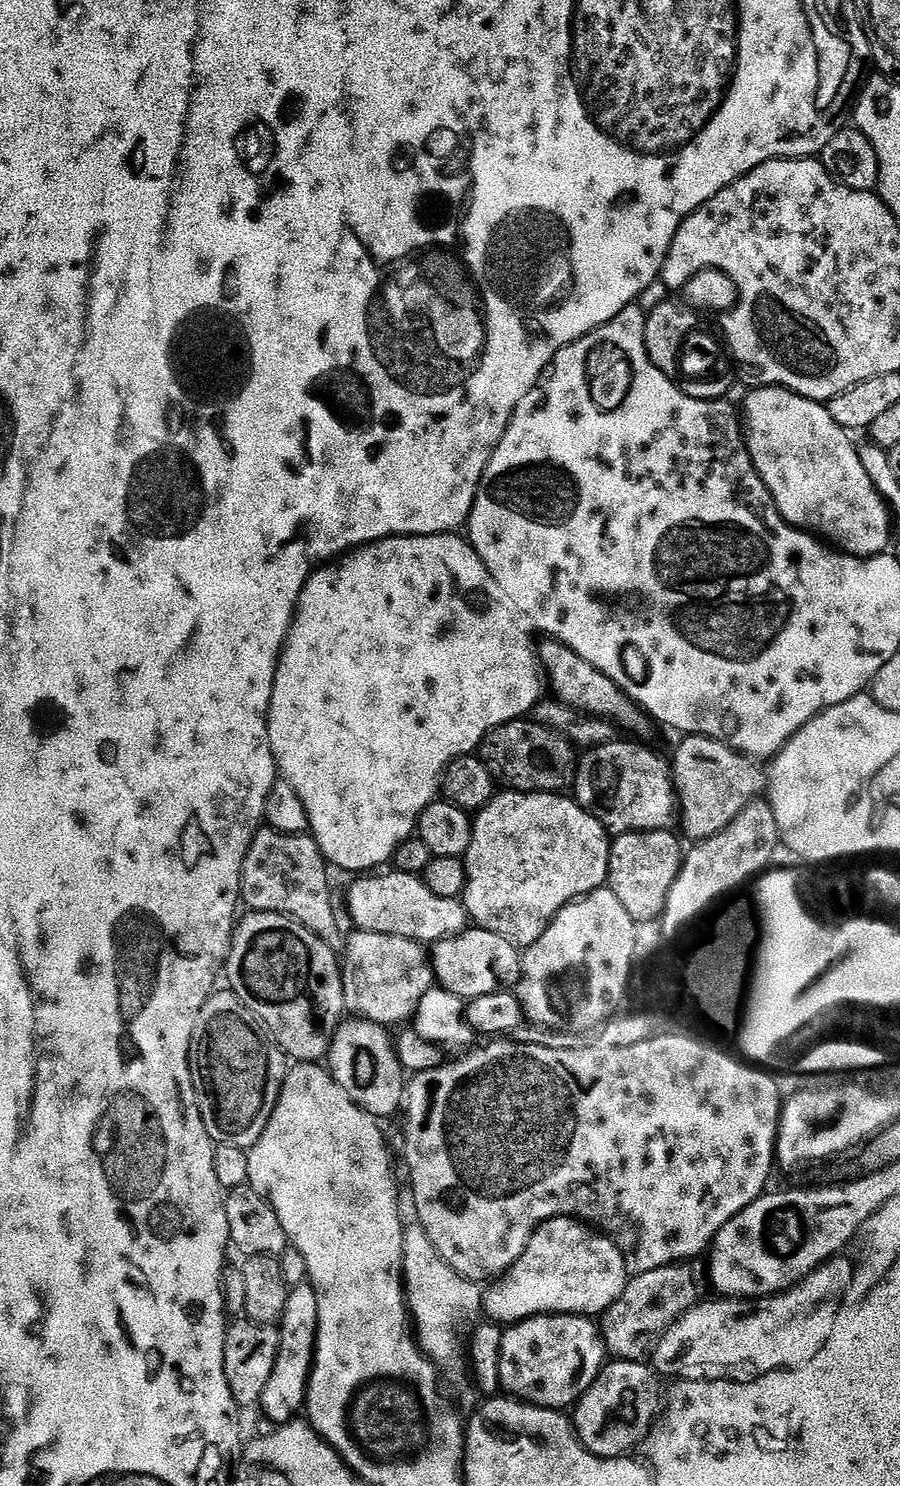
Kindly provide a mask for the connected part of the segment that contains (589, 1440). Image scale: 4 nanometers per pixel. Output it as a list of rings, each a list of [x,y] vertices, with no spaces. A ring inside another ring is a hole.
[[[613,1359],[605,1363],[590,1390],[581,1394],[570,1412],[576,1436],[584,1443],[584,1448],[596,1456],[628,1456],[631,1448],[635,1444],[637,1447],[648,1435],[648,1429],[657,1419],[662,1388],[660,1392],[656,1381],[656,1372],[639,1360]]]

